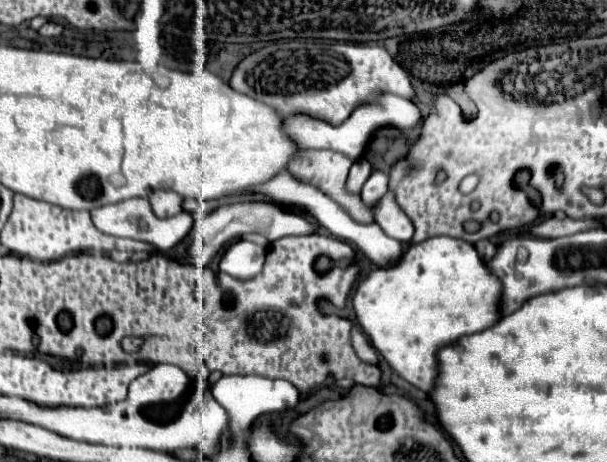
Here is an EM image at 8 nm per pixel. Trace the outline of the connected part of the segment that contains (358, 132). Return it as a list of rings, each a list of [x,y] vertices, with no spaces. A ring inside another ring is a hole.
[[[378,95],[376,101],[378,103],[366,103],[362,107],[356,107],[352,111],[352,115],[338,127],[332,127],[326,121],[312,119],[308,115],[288,115],[288,117],[284,117],[282,127],[286,127],[286,135],[290,135],[290,139],[294,139],[294,143],[298,143],[298,147],[334,149],[334,151],[348,155],[352,161],[356,161],[362,157],[362,153],[364,153],[368,141],[372,139],[372,135],[376,133],[376,129],[386,127],[386,125],[392,125],[398,129],[412,129],[422,117],[422,113],[418,111],[418,107],[412,101],[402,99],[398,95]]]

